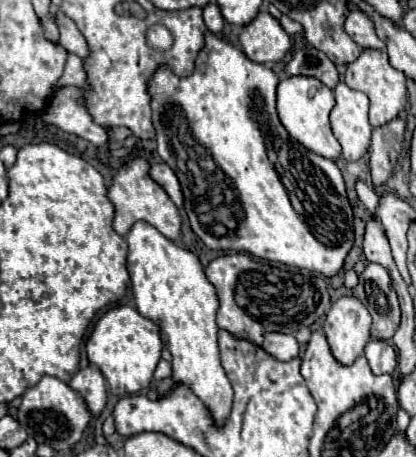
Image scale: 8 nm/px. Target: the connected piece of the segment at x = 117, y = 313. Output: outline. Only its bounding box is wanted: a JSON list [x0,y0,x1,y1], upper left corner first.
[87,306,161,396]

